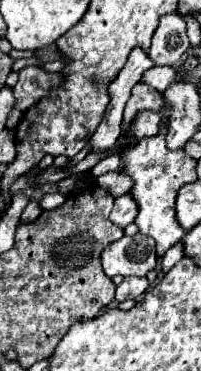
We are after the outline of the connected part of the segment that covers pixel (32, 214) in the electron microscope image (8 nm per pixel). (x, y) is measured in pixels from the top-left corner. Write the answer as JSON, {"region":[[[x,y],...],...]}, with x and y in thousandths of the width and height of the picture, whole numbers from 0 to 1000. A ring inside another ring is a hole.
{"region":[[[159,539],[144,544],[134,558],[119,563],[104,580],[104,601],[149,601],[174,596],[204,580],[209,561],[194,553],[189,542]]]}

